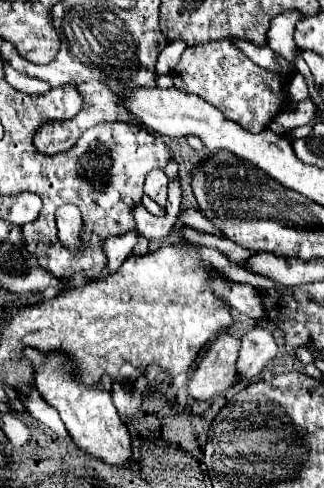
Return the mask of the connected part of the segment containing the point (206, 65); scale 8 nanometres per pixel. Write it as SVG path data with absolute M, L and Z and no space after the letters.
M210 41L198 47L188 47L178 65L172 71L174 87L186 93L194 93L220 109L226 119L242 125L244 129L254 129L254 133L262 131L264 125L270 123L270 119L276 117L278 109L284 103L284 97L288 95L286 87L290 81L292 69L290 65L280 57L282 75L276 75L272 71L266 71L258 65L254 65L232 41Z

